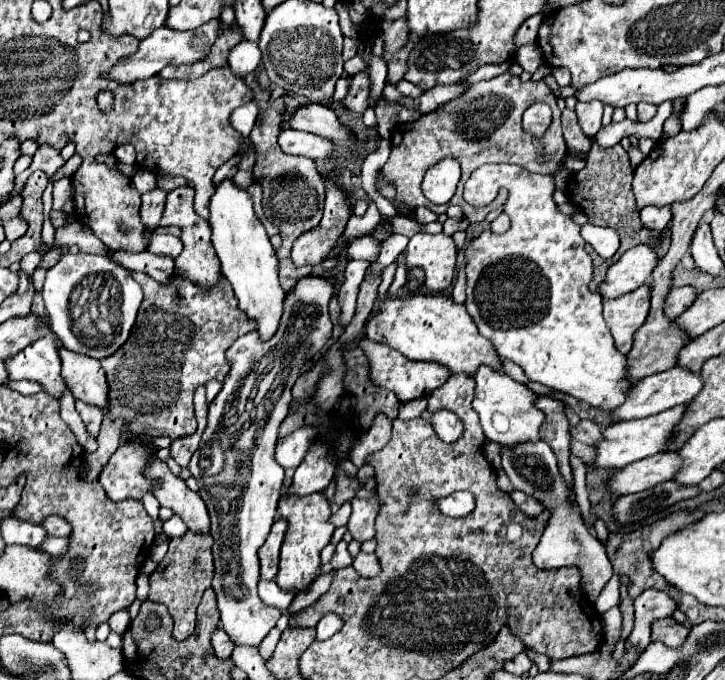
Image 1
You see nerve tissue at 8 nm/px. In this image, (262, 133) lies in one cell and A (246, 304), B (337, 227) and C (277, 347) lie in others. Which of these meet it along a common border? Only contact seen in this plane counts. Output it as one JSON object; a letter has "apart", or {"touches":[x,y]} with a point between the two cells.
{"A":{"touches":[278,273]},"B":{"touches":[310,229]},"C":{"touches":[298,281]}}

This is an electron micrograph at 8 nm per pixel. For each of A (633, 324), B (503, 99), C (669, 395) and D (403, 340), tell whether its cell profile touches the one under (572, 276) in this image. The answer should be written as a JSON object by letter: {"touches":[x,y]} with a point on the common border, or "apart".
{"A":{"touches":[610,331]},"B":{"touches":[502,187]},"C":{"touches":[624,399]},"D":{"touches":[479,332]}}

